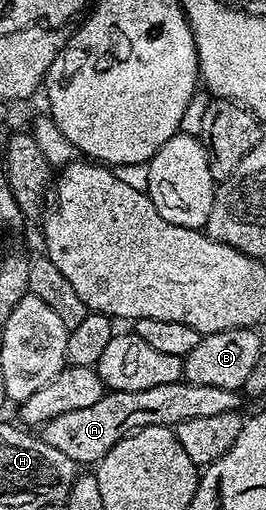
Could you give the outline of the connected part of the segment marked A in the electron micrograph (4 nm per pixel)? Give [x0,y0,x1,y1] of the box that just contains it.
[41,382,241,466]

